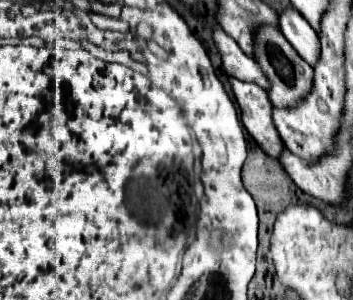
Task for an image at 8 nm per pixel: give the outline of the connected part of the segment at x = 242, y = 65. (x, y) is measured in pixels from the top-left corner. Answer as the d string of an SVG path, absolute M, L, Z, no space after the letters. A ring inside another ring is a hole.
M213 26L213 42L215 42L217 52L221 56L223 70L229 76L233 76L237 80L243 80L243 82L253 82L253 84L257 84L257 86L261 86L261 88L267 90L267 78L259 70L257 62L251 56L247 56L239 48L239 44L231 36L227 36L223 32L221 26Z

